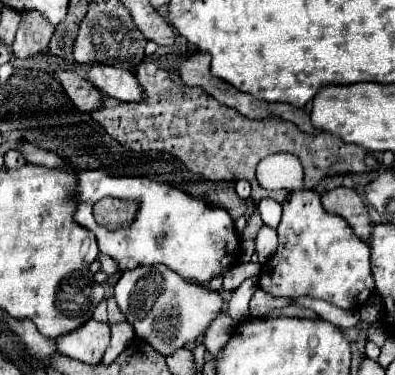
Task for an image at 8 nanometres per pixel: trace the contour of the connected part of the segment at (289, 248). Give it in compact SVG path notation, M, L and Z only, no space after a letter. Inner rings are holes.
M271 154L257 166L257 178L261 178L261 186L285 188L289 192L277 228L279 250L263 264L259 286L269 296L313 296L345 310L363 306L375 292L369 246L351 232L351 226L341 216L323 208L317 192L303 188L303 168L299 160L293 154Z

